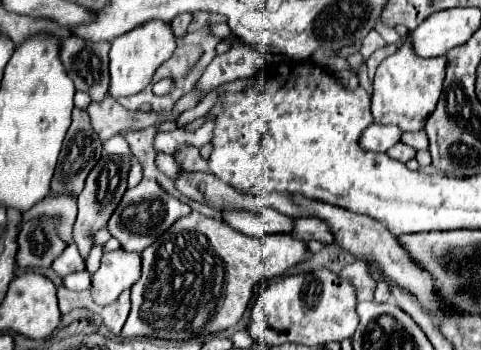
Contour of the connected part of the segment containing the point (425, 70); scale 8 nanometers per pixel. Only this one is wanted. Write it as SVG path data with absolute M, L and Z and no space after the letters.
M407 43L401 45L401 49L395 55L387 57L377 67L375 81L373 81L375 91L371 99L371 111L373 111L375 123L395 125L401 131L421 131L441 95L445 63L447 63L445 57L423 59L423 57L417 57Z

